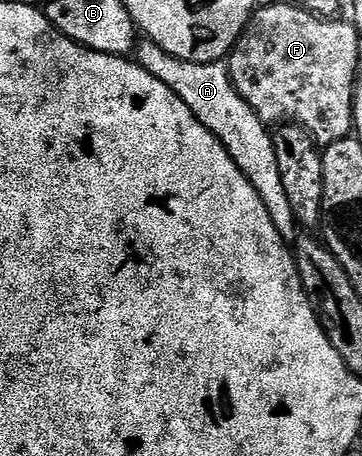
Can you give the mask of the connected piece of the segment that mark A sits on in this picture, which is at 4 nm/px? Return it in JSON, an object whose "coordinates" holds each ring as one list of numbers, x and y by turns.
{"coordinates":[[144,40,141,41,134,51,135,61,142,68,148,70,153,77,159,78,160,82,196,114,198,121,205,126,212,135,228,150,232,162,240,166,244,178,256,186,256,194,260,194,260,202,268,206,268,214,272,214,272,222,276,222,276,230,288,242,295,239,300,225,294,218,292,202,288,202,288,193,284,190,284,181,280,174,280,162,276,162,276,146,271,129,240,98,236,86,231,81,230,67,227,61,216,63,194,63,186,59,178,59,174,55,168,54,162,47,155,43]]}

